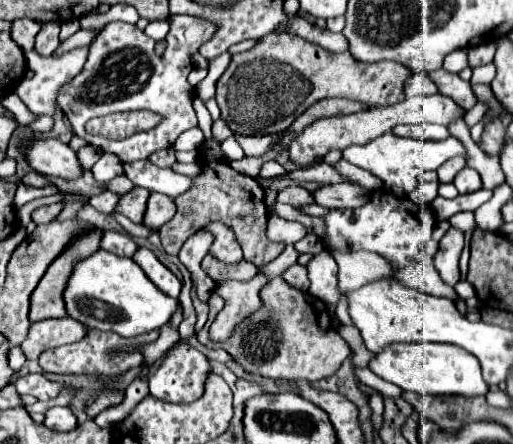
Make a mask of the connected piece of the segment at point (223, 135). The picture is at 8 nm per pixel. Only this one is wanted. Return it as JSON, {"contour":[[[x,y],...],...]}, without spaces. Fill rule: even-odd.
{"contour":[[[220,117],[220,119],[216,119],[216,123],[212,125],[212,133],[214,133],[214,137],[216,137],[220,143],[232,135],[232,133],[230,133],[230,129],[228,129],[228,125],[222,121],[222,117]]]}

